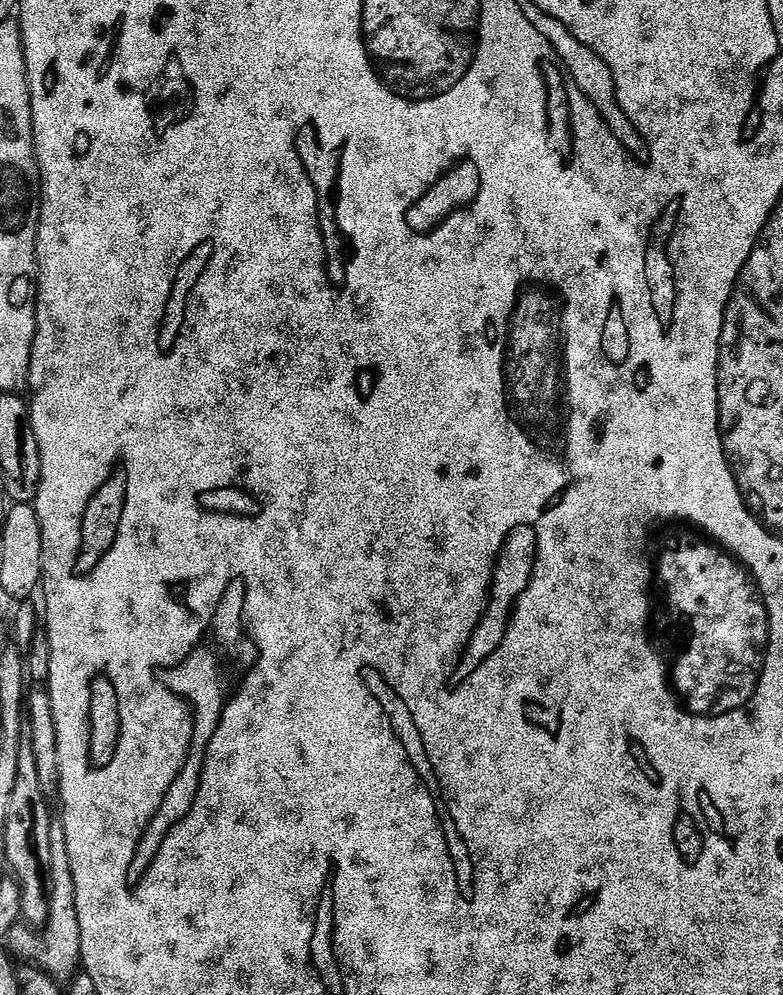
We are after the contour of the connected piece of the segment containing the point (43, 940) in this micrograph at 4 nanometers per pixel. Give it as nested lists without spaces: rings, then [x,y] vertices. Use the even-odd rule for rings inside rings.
[[[54,822],[50,826],[50,870],[52,875],[52,897],[50,898],[50,914],[40,931],[12,932],[6,941],[7,947],[16,952],[24,960],[36,959],[35,967],[53,978],[77,975],[81,967],[80,931],[78,930],[78,914],[76,913],[76,891],[74,890],[74,874],[70,874],[70,854],[66,854],[66,830],[63,823]]]

